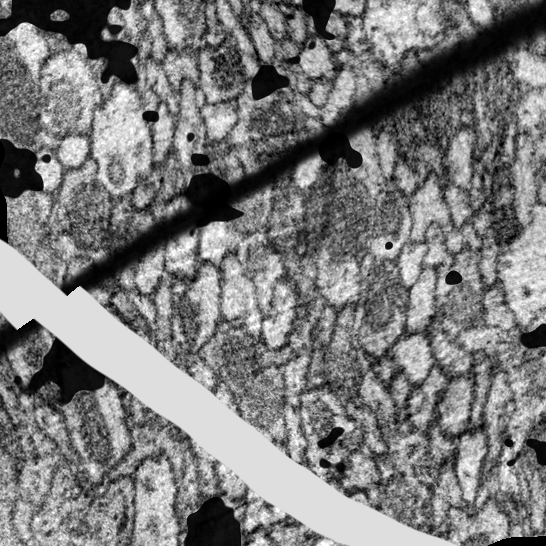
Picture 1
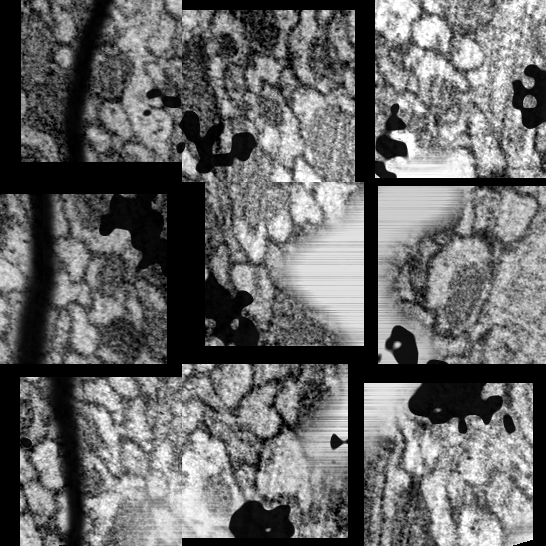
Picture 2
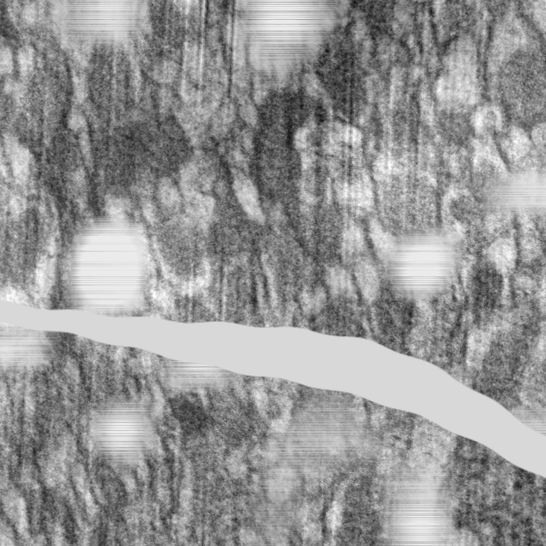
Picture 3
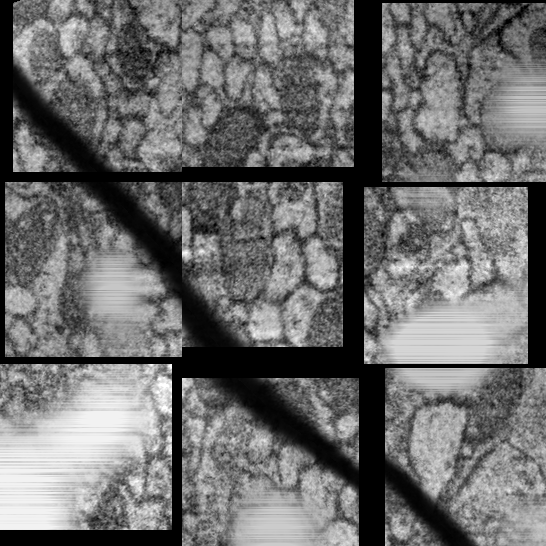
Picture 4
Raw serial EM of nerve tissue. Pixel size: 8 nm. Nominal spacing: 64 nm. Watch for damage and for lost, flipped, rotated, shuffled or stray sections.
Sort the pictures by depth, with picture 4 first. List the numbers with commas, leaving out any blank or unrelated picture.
4, 3, 2, 1

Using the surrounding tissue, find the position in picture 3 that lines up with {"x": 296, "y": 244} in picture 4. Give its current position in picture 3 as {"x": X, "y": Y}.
{"x": 357, "y": 213}

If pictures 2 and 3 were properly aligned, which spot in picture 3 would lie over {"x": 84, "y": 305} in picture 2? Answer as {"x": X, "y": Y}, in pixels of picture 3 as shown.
{"x": 163, "y": 387}

